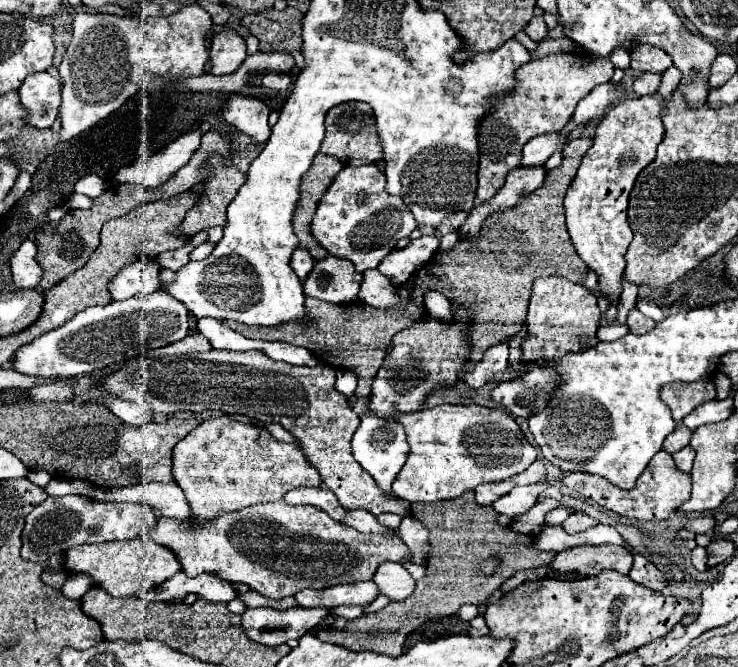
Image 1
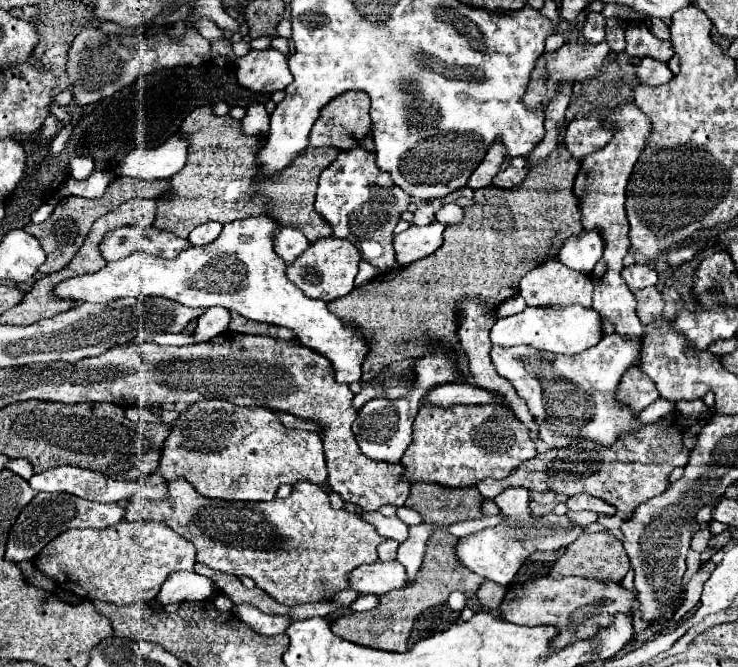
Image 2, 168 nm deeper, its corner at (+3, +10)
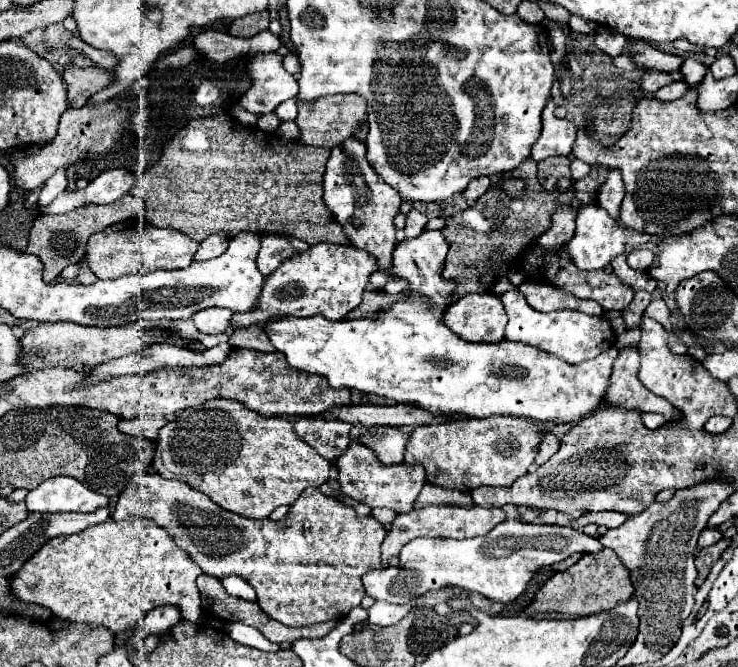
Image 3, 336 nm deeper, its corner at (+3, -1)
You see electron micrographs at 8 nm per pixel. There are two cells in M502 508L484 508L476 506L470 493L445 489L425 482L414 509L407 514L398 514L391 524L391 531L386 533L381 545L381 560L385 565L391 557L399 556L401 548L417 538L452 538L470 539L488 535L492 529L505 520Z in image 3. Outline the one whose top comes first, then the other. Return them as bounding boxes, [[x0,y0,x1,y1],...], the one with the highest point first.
[[414,482,476,509],[381,506,505,565]]

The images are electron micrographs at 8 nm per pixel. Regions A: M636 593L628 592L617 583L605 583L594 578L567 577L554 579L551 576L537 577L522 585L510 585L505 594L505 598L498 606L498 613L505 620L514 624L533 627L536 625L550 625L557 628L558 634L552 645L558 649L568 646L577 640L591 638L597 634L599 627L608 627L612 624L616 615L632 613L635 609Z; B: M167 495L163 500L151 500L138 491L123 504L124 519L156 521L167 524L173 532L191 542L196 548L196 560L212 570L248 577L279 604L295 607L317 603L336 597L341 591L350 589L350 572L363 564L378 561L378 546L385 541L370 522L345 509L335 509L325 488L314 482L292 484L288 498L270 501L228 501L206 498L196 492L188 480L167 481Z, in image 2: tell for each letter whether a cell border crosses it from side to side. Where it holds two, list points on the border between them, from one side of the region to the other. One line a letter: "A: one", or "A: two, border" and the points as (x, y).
A: one
B: one

